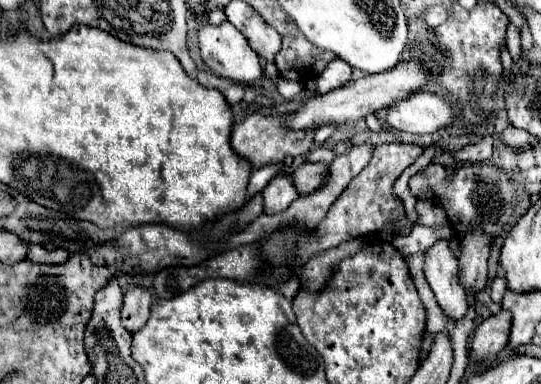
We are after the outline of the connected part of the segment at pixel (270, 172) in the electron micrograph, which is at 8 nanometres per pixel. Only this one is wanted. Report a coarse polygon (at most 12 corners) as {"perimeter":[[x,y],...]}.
{"perimeter":[[271,164],[253,172],[247,198],[261,192],[285,164]]}

